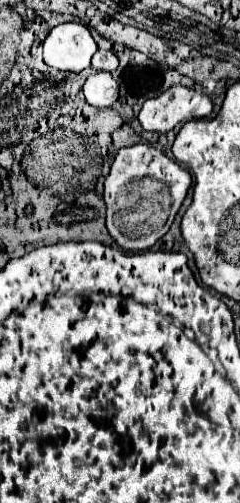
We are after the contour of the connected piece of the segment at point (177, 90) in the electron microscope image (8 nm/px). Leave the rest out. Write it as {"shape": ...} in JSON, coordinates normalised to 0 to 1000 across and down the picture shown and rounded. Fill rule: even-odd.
{"shape":[[[717,169],[692,185],[600,201],[575,241],[600,260],[658,260],[692,264],[725,256],[742,245],[792,237],[850,237],[883,225],[883,201],[850,185],[808,177]]]}

